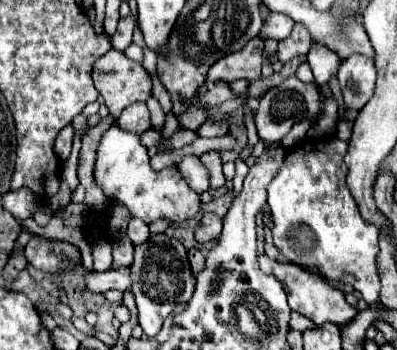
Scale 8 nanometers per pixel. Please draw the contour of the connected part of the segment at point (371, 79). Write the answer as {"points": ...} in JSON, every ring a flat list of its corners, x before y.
{"points":[[351,55,339,67,339,85,343,91,343,101,349,109,361,111,371,99,375,89,375,63,365,55]]}

